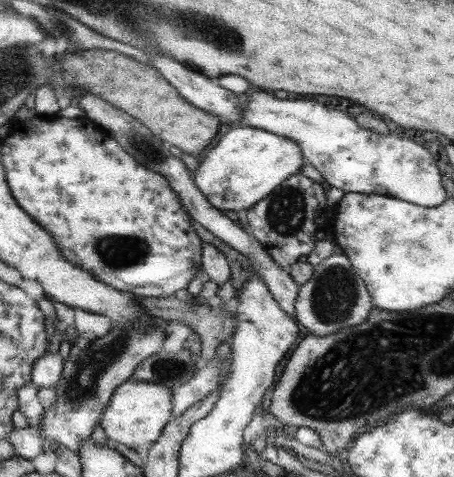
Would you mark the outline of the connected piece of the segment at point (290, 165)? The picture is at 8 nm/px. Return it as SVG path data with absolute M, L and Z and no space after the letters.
M242 124L232 126L217 142L217 146L207 152L203 162L192 172L193 182L214 209L239 213L265 198L292 174L301 172L304 163L301 150L295 142Z

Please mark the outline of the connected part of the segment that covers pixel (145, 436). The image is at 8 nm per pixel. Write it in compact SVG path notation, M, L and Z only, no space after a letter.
M128 379L120 384L99 418L100 427L104 430L108 442L112 440L131 450L143 452L157 440L163 426L171 418L171 395L171 390L152 382Z

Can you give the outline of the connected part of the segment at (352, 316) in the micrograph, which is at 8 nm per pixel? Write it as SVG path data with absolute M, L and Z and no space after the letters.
M342 252L332 253L314 266L311 278L305 284L298 286L293 319L299 326L303 326L307 330L307 334L325 336L343 327L356 326L363 322L373 307L370 300L362 278L359 278L348 258Z

